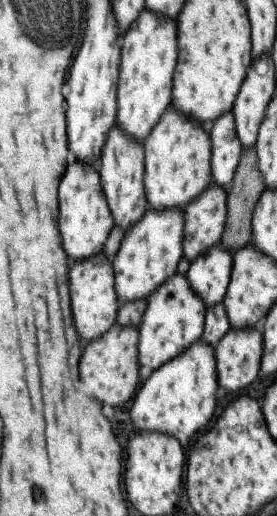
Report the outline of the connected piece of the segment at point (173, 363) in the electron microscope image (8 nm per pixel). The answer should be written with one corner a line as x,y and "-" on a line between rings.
199,338
142,381
129,414
137,430
161,432
177,436
179,440
189,440
199,430
207,428
215,412
217,388
214,348

